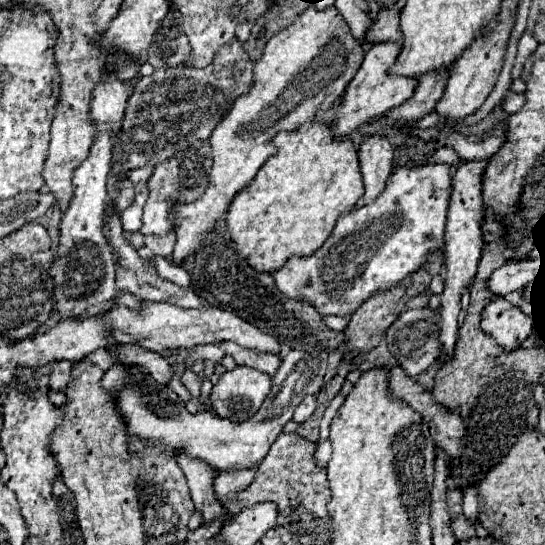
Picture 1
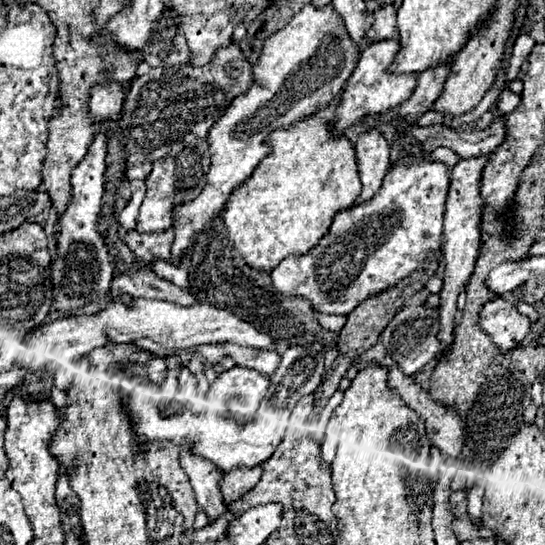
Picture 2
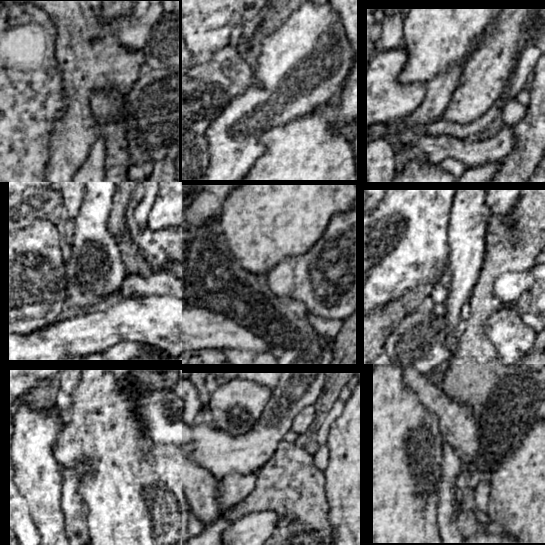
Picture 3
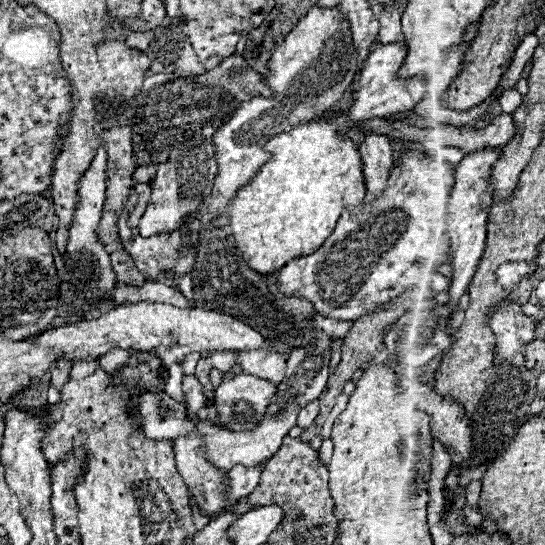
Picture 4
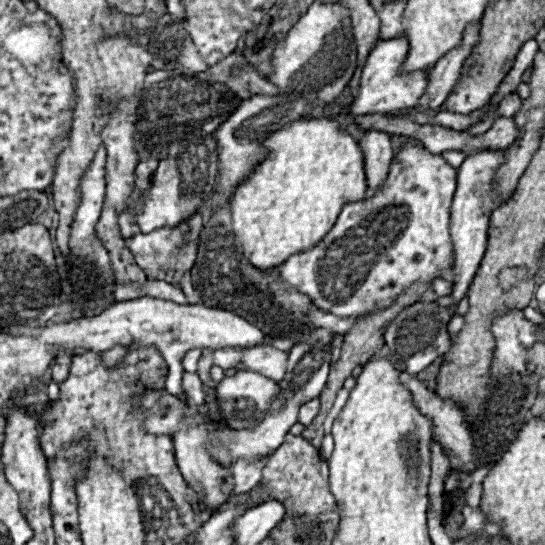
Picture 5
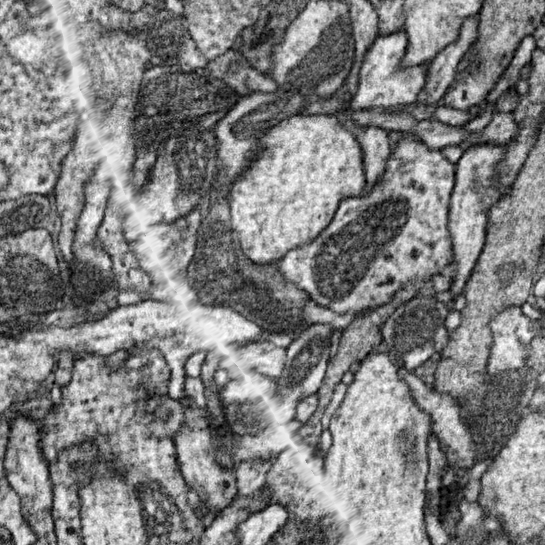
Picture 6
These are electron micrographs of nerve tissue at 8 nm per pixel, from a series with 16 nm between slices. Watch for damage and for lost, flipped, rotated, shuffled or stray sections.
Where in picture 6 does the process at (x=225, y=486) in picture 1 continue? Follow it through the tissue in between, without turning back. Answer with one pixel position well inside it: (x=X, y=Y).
(x=250, y=475)

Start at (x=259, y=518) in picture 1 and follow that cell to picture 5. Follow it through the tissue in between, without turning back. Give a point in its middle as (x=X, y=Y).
(x=250, y=531)

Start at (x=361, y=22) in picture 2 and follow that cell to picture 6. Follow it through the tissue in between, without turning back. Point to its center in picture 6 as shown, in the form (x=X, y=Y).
(x=366, y=22)

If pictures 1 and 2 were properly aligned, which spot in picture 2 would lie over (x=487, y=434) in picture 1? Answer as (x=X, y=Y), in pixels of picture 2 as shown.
(x=483, y=433)

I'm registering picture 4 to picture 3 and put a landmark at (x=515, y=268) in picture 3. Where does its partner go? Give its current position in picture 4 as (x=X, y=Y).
(x=515, y=256)

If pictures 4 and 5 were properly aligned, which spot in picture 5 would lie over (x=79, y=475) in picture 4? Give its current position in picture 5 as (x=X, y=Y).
(x=79, y=471)

